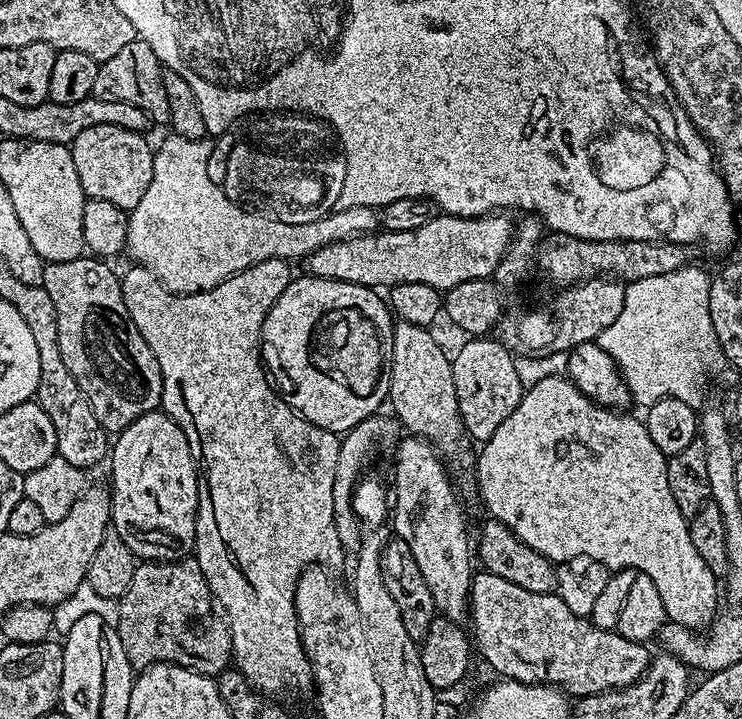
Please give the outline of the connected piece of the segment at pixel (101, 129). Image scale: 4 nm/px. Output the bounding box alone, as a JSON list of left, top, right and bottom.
[70,126,154,210]

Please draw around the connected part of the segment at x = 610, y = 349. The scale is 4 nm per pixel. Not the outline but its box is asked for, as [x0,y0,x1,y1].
[598,266,721,409]

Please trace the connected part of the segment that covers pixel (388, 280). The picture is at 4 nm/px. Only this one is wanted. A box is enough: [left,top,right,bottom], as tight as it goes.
[306,214,514,290]

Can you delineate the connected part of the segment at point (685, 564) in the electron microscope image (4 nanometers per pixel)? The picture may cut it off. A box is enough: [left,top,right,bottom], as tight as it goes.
[474,375,718,630]

